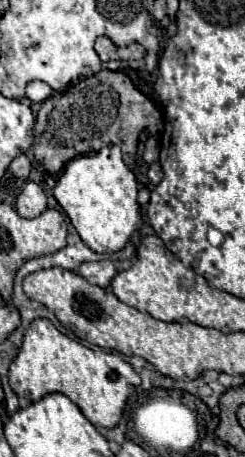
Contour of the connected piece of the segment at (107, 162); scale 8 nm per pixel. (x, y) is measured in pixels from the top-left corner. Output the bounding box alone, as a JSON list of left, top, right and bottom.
[53,145,143,253]

